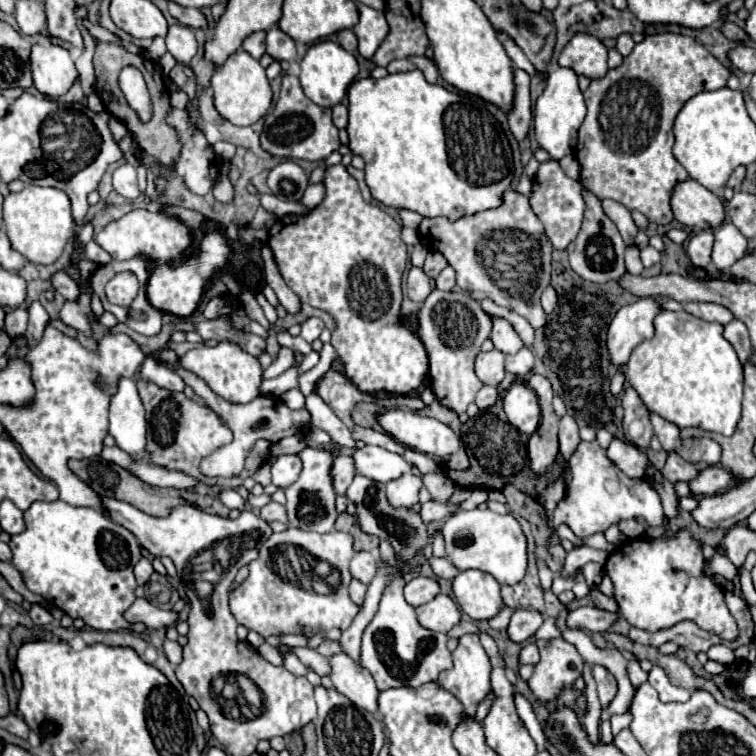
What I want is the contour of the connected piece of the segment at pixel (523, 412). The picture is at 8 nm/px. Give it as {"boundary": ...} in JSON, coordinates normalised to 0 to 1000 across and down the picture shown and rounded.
{"boundary":[[[680,504],[667,522],[667,544],[672,557],[690,573],[706,573],[714,557],[709,520],[690,504]]]}

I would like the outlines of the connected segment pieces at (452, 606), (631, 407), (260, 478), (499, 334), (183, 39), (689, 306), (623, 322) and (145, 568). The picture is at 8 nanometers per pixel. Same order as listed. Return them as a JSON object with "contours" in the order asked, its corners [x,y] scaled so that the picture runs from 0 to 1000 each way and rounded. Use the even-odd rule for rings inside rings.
{"contours":[[[[579,787],[569,798],[550,803],[550,813],[561,829],[582,837],[593,837],[608,821],[608,806],[593,787]]],[[[828,509],[823,517],[823,538],[825,538],[823,565],[828,581],[847,594],[857,594],[860,578],[865,575],[860,560],[860,544],[852,538],[849,528],[833,509]]],[[[352,611],[349,615],[345,615],[335,628],[335,634],[348,644],[354,643],[358,639],[357,614]]],[[[651,422],[648,448],[651,448],[653,459],[664,467],[683,467],[685,462],[693,459],[693,454],[683,443],[680,433],[669,422]]],[[[235,30],[222,38],[220,60],[222,60],[222,67],[230,73],[230,78],[238,83],[251,83],[262,65],[254,38],[246,33],[235,33]]],[[[905,401],[905,411],[931,425],[947,425],[952,430],[960,430],[971,422],[968,411],[963,411],[958,403],[950,401]]],[[[852,393],[852,396],[844,396],[841,401],[836,401],[836,403],[825,403],[815,414],[810,427],[804,430],[804,446],[802,446],[802,459],[804,459],[804,467],[807,467],[807,475],[810,475],[812,483],[817,483],[817,485],[825,483],[841,456],[847,456],[852,448],[862,448],[862,443],[865,443],[865,419],[873,411],[876,411],[876,406],[873,406],[870,396]]],[[[188,737],[188,739],[180,745],[180,750],[177,750],[177,761],[180,761],[183,774],[190,774],[190,771],[198,766],[198,761],[201,761],[201,758],[204,758],[201,742],[198,742],[198,739],[193,739],[193,737]]]]}

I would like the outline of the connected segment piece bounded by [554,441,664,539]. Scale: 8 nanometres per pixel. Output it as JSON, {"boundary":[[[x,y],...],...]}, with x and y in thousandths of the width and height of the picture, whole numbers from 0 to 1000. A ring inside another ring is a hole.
{"boundary":[[[767,583],[762,599],[754,607],[754,623],[757,634],[751,639],[751,652],[733,676],[735,694],[749,692],[765,710],[775,713],[791,702],[802,702],[820,687],[849,687],[860,697],[878,692],[873,652],[865,647],[862,636],[854,631],[836,634],[825,628],[804,607],[802,594],[796,594],[791,583]]]}

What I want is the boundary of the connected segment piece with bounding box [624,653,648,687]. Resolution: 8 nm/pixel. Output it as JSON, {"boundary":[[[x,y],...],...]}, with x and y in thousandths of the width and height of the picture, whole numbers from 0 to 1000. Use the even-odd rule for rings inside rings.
{"boundary":[[[825,864],[831,872],[831,890],[833,890],[833,901],[839,903],[839,909],[844,909],[847,903],[852,903],[857,898],[857,890],[847,882],[847,874],[836,866],[836,864]]]}

